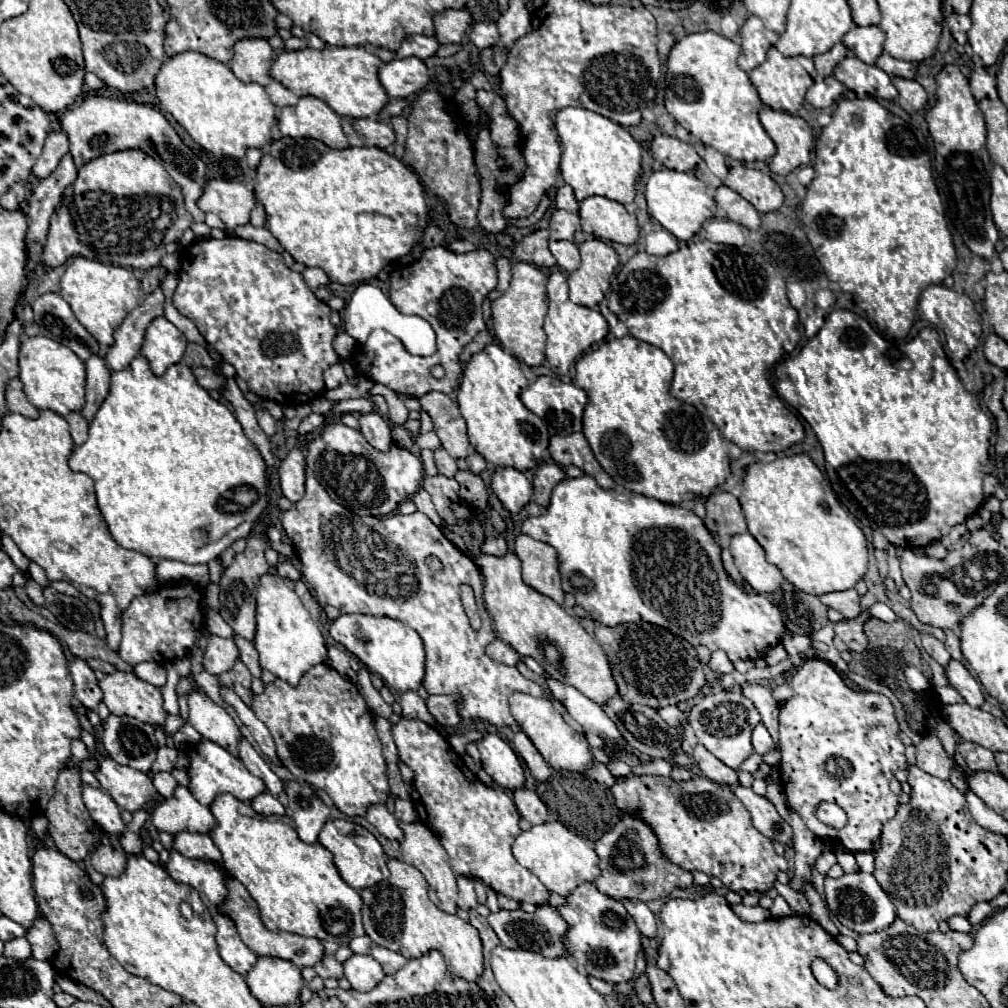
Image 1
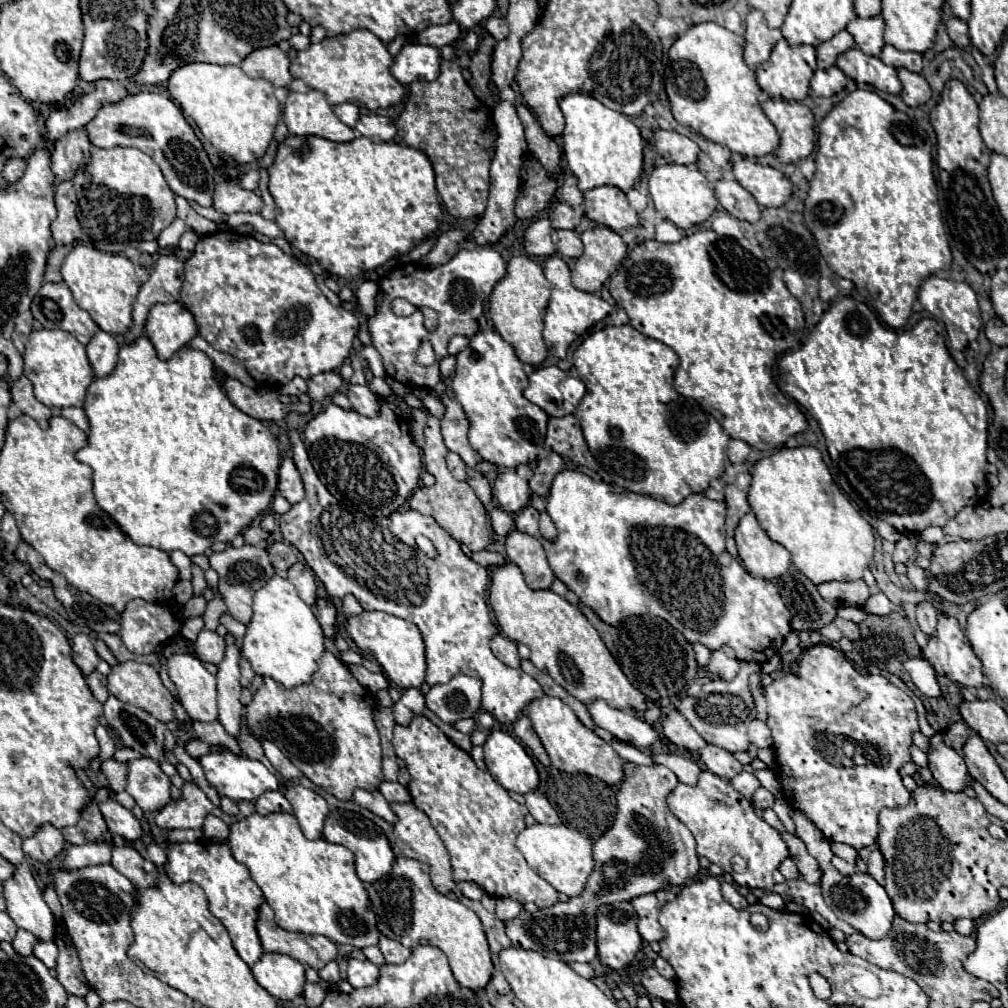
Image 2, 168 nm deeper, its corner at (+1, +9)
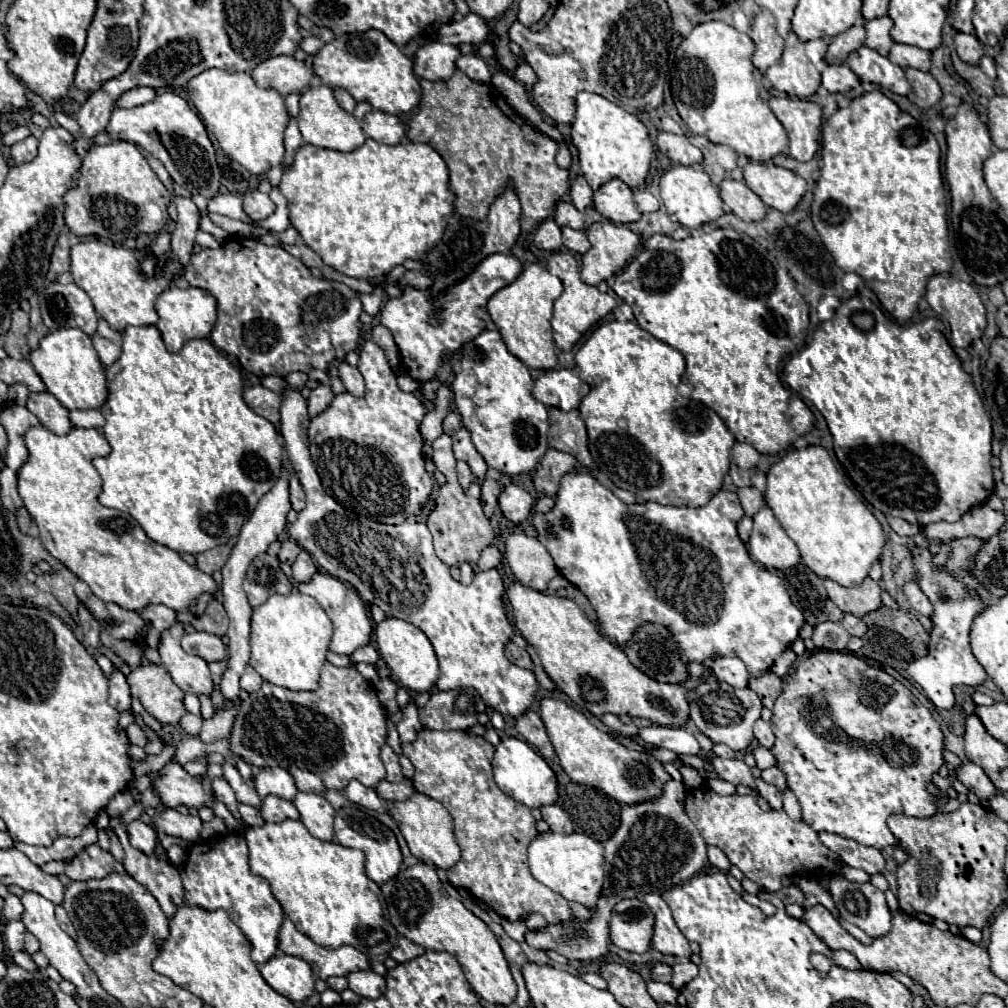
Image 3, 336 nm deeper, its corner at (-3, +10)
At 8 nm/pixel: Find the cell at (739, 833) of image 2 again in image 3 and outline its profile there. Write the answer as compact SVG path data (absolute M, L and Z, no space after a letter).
M693 790L687 794L685 812L703 834L707 846L721 848L731 864L767 892L781 890L781 876L803 876L817 870L833 876L839 870L839 856L819 842L815 830L805 822L791 820L785 810L763 812L753 796L721 796L713 790Z

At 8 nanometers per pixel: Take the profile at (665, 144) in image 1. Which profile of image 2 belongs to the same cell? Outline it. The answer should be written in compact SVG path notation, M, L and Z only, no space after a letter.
M657 129L653 135L653 143L665 159L669 159L671 163L679 163L679 165L695 163L699 157L699 151L701 151L697 143L693 143L685 135L679 135L677 131Z

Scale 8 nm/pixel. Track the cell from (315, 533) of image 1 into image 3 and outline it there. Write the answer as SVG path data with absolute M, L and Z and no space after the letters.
M287 390L281 404L281 434L293 470L307 494L307 506L297 514L297 520L287 526L289 536L311 554L319 568L351 584L367 604L375 604L387 616L407 620L425 632L439 660L439 676L435 682L439 690L471 686L481 694L485 704L503 718L517 718L529 710L539 684L531 670L511 664L503 654L503 646L511 640L513 628L505 616L505 586L499 572L495 568L487 572L477 570L473 582L465 586L455 580L449 574L449 566L437 558L425 522L405 520L389 526L345 510L321 486L309 456L307 426L309 414L305 398L295 390Z

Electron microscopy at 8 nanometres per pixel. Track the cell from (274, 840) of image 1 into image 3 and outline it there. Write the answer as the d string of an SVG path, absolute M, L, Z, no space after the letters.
M237 804L239 814L243 822L249 826L245 830L245 840L249 846L249 866L253 874L263 876L271 884L271 892L281 902L281 908L285 910L287 918L297 926L297 930L305 936L309 936L313 942L337 948L343 944L349 944L357 950L361 950L367 956L387 954L397 944L397 932L395 928L385 922L383 910L381 910L381 890L375 882L371 882L365 874L365 854L361 850L345 848L337 842L321 842L313 838L303 822L299 820L283 820L279 824L267 822L261 818L259 810L247 804Z

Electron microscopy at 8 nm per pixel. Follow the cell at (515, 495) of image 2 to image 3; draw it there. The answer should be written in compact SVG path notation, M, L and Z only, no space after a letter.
M507 484L503 488L503 492L499 494L499 508L507 520L523 522L531 514L533 498L525 488L521 488L517 484Z

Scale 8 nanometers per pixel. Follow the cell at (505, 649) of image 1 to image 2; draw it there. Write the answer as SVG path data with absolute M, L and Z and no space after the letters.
M497 633L497 635L491 639L491 651L495 653L495 657L497 657L499 661L503 661L505 665L509 665L509 667L513 667L513 669L517 669L519 663L521 663L521 657L519 657L519 653L517 653L517 643L511 641L509 637L501 635L501 633Z

